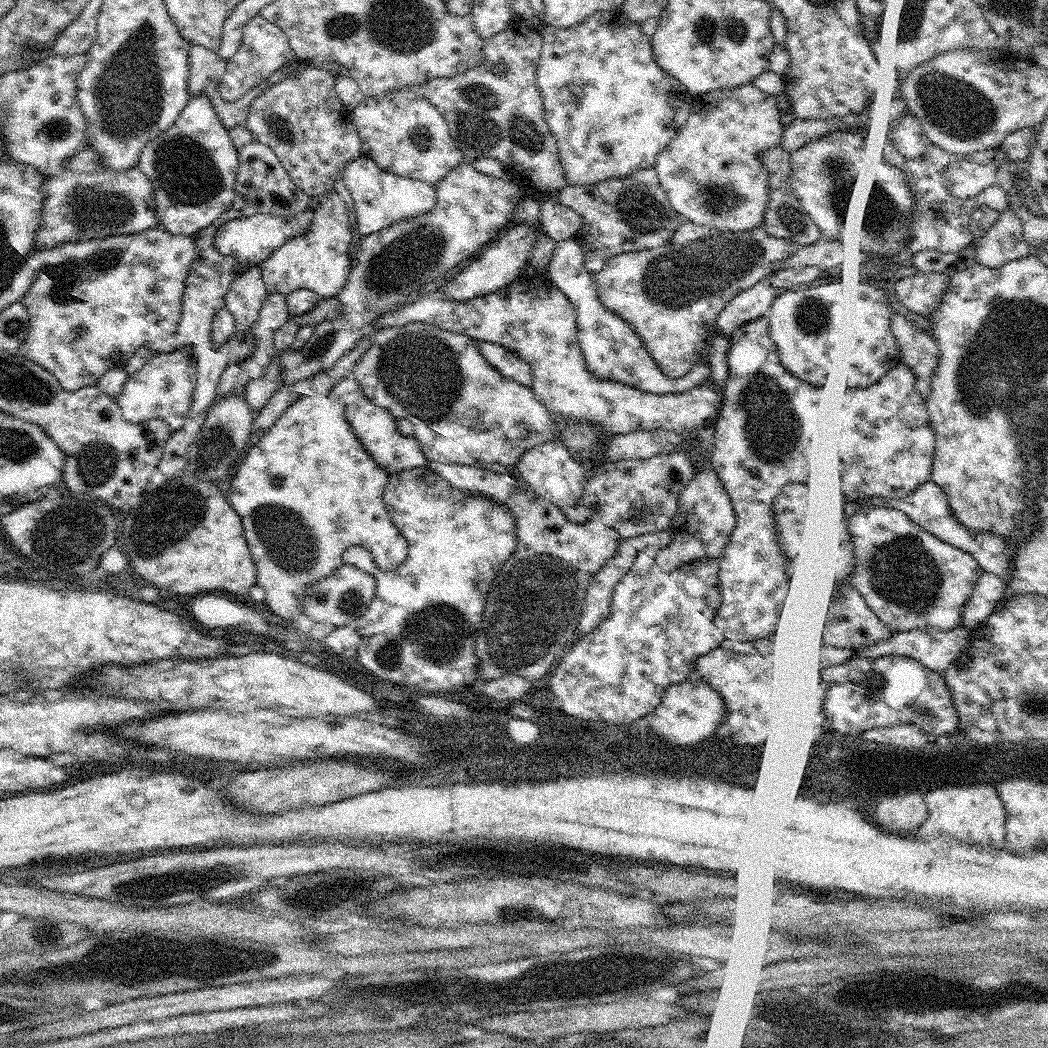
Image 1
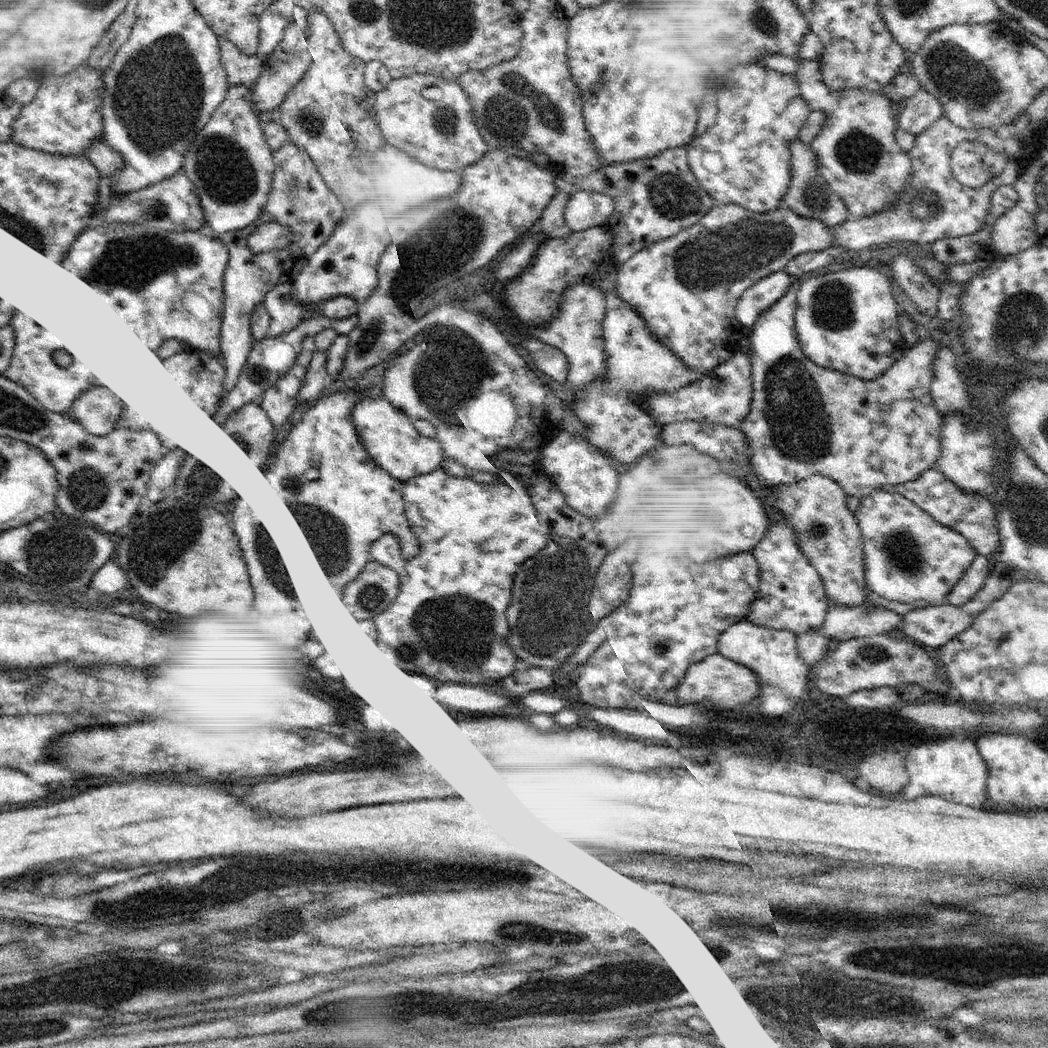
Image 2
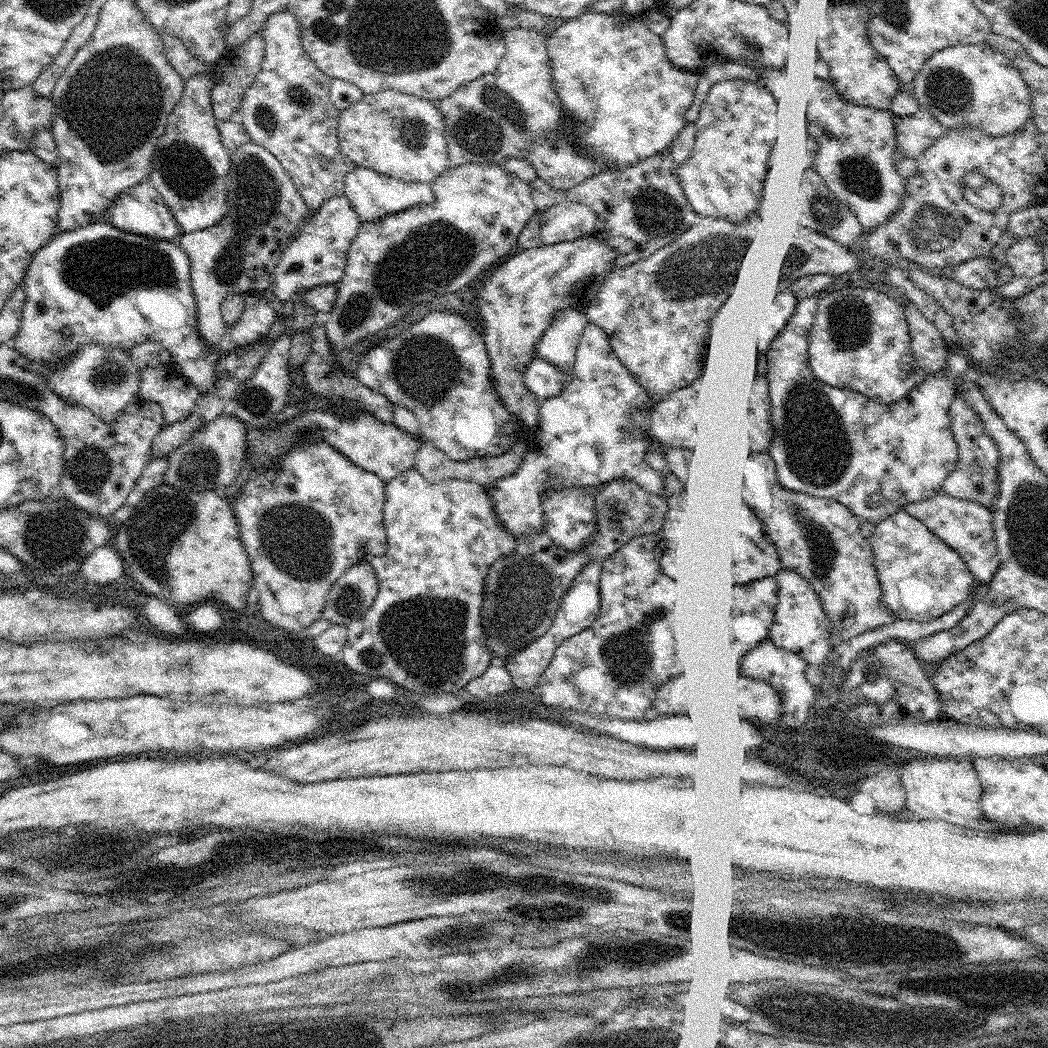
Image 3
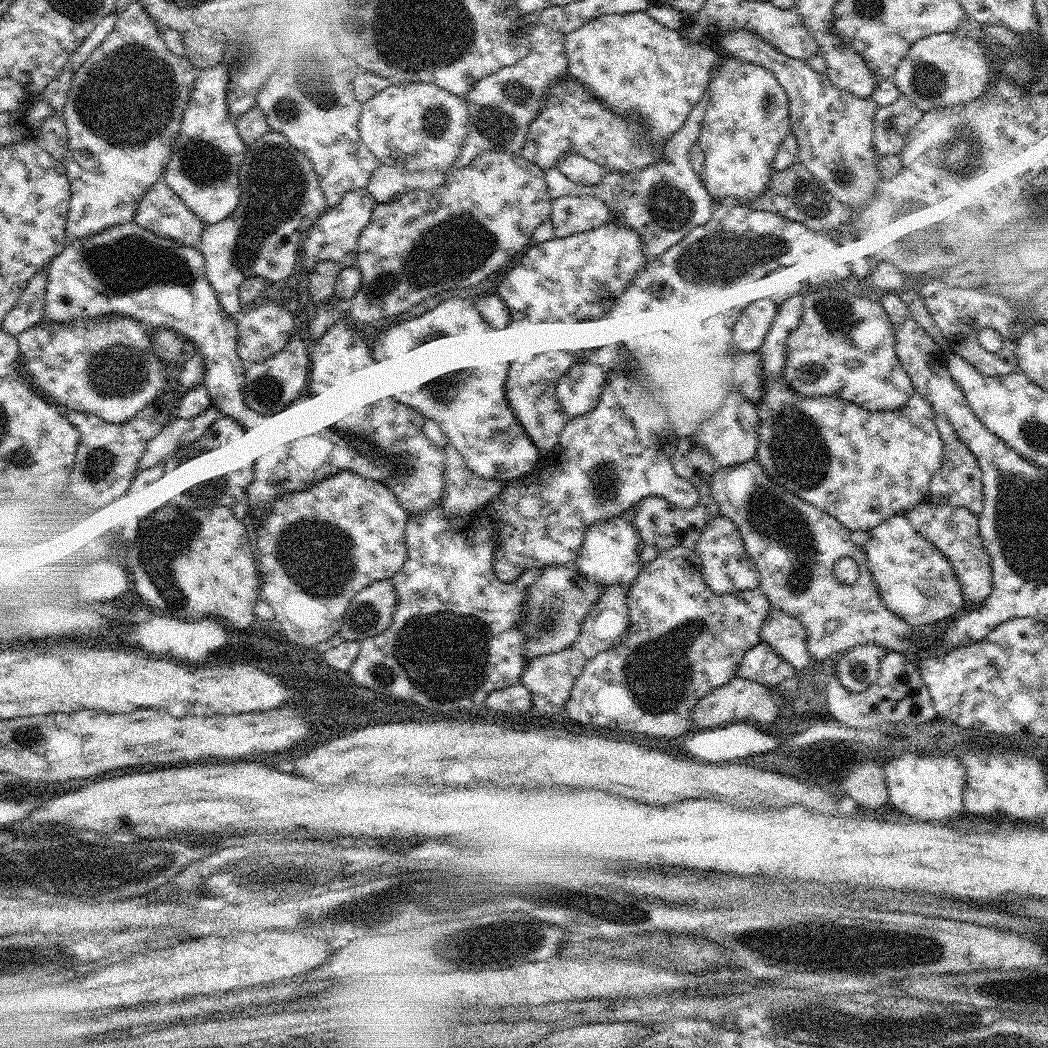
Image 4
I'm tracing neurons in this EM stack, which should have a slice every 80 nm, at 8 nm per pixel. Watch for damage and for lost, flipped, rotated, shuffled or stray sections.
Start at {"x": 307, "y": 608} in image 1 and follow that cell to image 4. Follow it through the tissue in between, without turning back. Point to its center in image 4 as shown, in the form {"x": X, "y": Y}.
{"x": 371, "y": 612}

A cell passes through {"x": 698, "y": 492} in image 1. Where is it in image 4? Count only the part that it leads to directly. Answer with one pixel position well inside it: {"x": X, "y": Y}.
{"x": 725, "y": 567}

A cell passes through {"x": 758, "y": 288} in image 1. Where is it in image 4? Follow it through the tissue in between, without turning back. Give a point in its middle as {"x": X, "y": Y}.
{"x": 751, "y": 328}

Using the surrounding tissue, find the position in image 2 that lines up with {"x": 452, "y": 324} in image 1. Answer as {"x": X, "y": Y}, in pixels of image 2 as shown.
{"x": 477, "y": 319}

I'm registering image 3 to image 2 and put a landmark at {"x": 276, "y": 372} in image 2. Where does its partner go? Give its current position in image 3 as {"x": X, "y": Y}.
{"x": 248, "y": 370}

